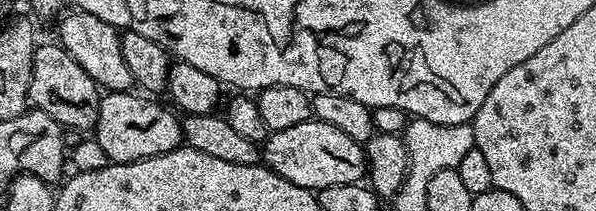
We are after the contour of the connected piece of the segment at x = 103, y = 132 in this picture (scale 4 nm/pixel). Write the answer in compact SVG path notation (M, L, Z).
M133 90L105 92L100 97L95 138L99 146L103 146L103 151L110 162L130 164L143 158L155 158L159 154L174 152L175 149L182 147L182 119L172 107L164 108L153 100L156 99L146 98Z

